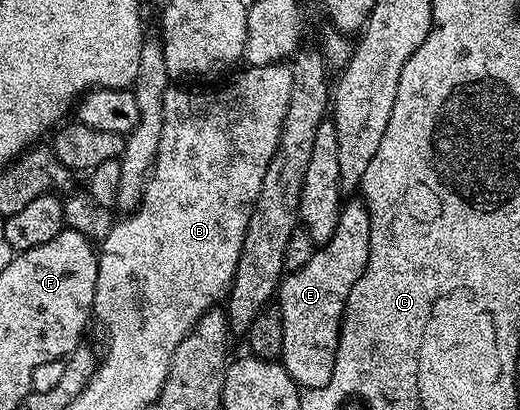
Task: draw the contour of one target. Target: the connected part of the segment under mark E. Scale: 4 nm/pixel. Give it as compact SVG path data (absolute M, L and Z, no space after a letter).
M348 199L343 202L334 235L313 252L306 267L298 267L298 271L288 273L281 280L278 308L282 319L282 351L279 360L301 390L326 387L326 383L330 383L340 342L340 325L344 322L344 304L354 283L364 274L369 255L368 208L363 200Z

